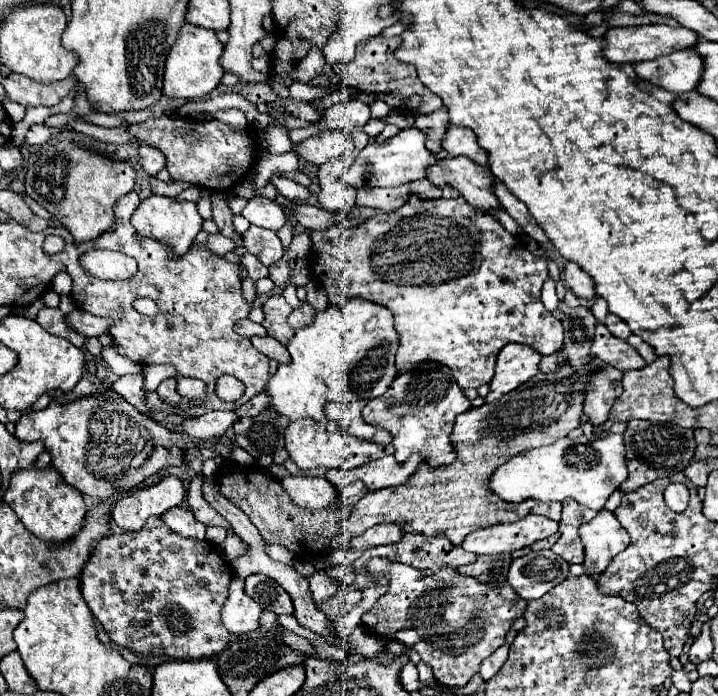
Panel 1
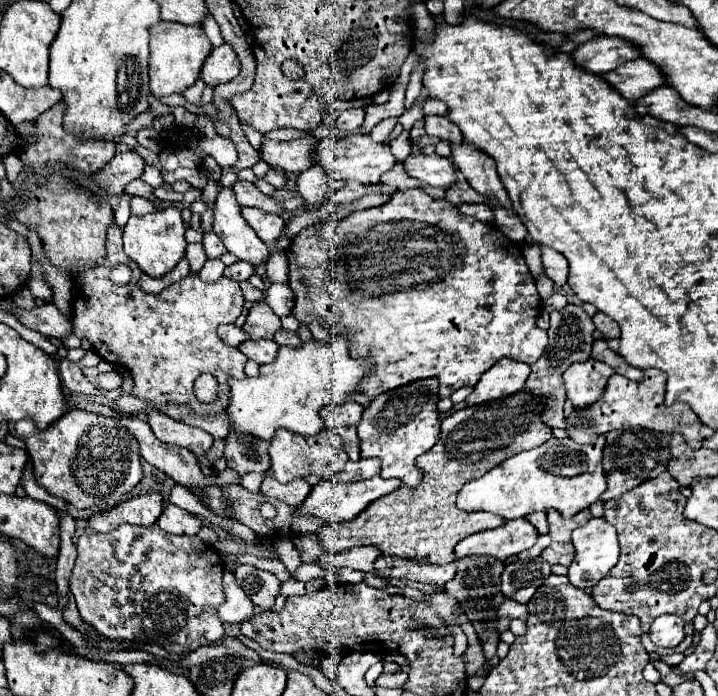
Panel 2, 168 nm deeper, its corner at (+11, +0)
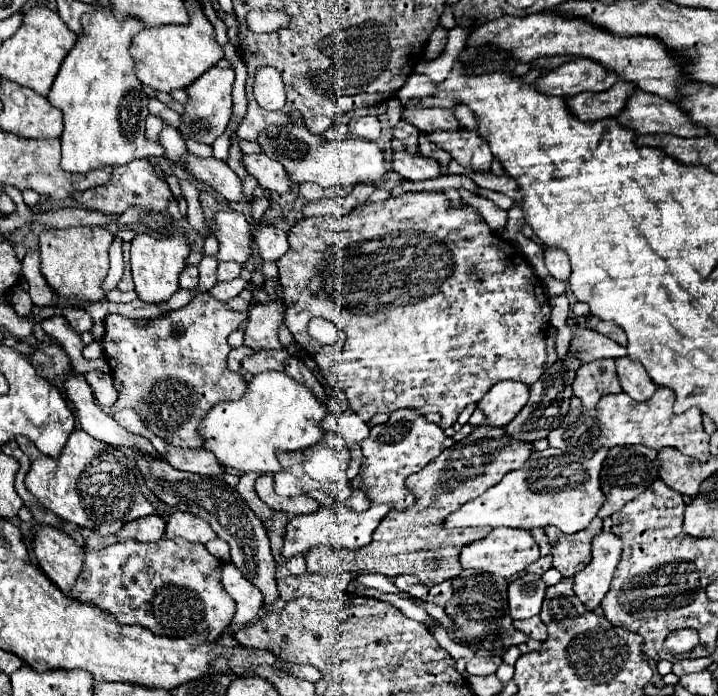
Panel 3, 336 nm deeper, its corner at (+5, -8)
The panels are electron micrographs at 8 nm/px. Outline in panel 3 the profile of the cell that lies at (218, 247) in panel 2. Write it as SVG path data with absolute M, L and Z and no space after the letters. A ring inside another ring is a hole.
M218 262L216 276L218 276L220 282L232 280L232 278L236 278L240 274L240 268L242 268L242 264L238 264L238 262Z

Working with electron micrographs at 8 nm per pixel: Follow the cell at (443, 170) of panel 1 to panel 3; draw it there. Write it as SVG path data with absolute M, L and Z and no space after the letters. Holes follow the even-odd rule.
M410 152L392 154L392 170L406 180L428 180L444 174L442 166L436 160L424 158L420 154L410 154Z

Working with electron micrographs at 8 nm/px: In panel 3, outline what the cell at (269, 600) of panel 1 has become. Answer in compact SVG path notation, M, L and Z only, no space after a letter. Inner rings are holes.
M138 454L138 468L148 484L148 488L168 506L190 512L202 520L206 520L212 530L230 544L230 556L232 564L248 578L248 582L254 582L258 590L264 596L264 604L272 606L278 602L280 594L276 588L276 576L274 576L274 558L270 552L270 540L268 534L258 520L258 516L248 508L248 504L240 498L236 488L228 486L222 478L210 478L210 476L200 476L192 472L180 472L174 470L166 460L162 458L150 458L144 454Z

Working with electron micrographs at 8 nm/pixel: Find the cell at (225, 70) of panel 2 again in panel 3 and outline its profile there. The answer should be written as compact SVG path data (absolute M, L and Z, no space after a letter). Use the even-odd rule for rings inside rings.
M214 66L206 70L190 88L186 88L190 102L186 104L186 112L182 114L182 134L194 138L202 144L214 144L214 140L226 130L230 116L232 116L232 84L234 84L234 70Z

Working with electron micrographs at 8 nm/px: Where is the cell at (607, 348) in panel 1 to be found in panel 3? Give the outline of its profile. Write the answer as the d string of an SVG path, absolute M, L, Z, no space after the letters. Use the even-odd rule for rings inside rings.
M616 358L616 374L622 390L638 402L648 400L656 392L656 384L650 380L640 362L630 358Z

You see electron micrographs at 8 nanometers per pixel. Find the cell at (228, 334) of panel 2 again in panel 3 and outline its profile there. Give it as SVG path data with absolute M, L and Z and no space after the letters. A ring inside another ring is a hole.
M248 346L232 348L230 354L228 354L228 366L230 366L232 370L240 370L240 362L242 362L242 358L246 358L246 356L250 356L250 354L254 354L254 352L252 352Z

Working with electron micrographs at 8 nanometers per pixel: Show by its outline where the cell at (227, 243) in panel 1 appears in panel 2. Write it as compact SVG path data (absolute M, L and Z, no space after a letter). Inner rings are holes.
M188 244L188 248L186 248L186 260L190 264L190 272L196 274L204 266L204 262L206 262L206 254L204 254L202 244Z

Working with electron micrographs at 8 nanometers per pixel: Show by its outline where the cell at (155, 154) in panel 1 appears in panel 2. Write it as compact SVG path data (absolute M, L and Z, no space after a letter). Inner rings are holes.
M134 150L130 152L118 152L112 162L108 162L108 166L104 166L100 172L94 174L96 184L100 186L100 190L104 190L106 194L120 194L122 188L140 178L144 174L144 166L146 162L142 160L142 156Z

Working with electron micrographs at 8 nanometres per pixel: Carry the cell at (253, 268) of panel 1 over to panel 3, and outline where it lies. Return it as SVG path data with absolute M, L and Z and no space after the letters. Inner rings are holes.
M238 276L238 278L234 278L234 280L214 284L214 288L210 290L210 294L212 294L214 298L218 298L218 300L226 302L226 300L230 300L230 298L238 296L244 288L248 288L248 280L244 280L244 278L240 278L240 276Z

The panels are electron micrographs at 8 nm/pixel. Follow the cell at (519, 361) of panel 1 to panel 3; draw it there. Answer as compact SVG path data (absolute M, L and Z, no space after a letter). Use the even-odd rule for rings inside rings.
M502 380L494 384L478 402L470 416L472 426L506 426L528 402L528 386L524 382Z

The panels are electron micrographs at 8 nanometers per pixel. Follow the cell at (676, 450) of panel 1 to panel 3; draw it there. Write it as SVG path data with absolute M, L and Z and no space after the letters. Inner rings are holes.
M614 446L602 468L602 492L606 494L606 504L600 508L598 516L606 518L622 510L622 506L642 494L658 478L658 450L646 446Z

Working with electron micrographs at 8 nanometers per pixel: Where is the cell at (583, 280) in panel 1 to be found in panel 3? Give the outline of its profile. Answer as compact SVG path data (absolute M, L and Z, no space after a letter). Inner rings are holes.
M544 248L544 262L546 262L546 268L550 270L550 276L554 276L556 280L568 282L570 262L568 262L566 252L562 252L558 248Z

